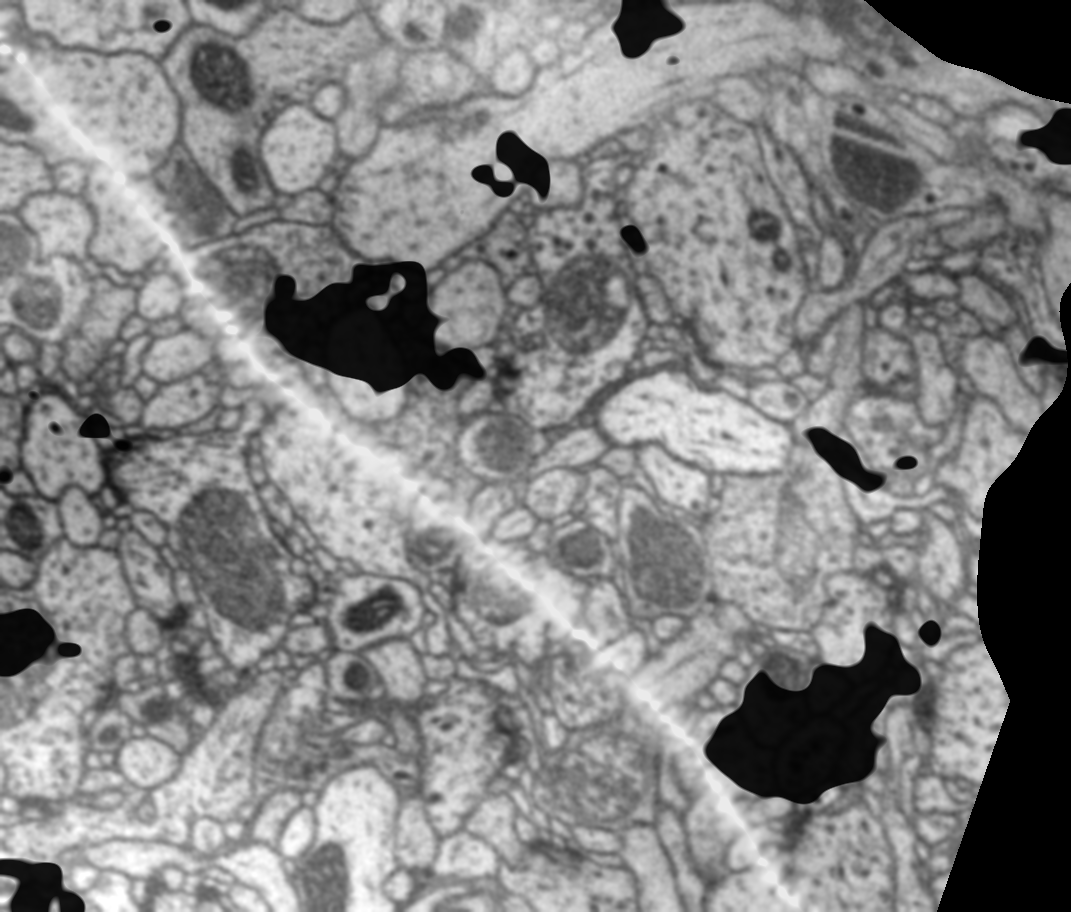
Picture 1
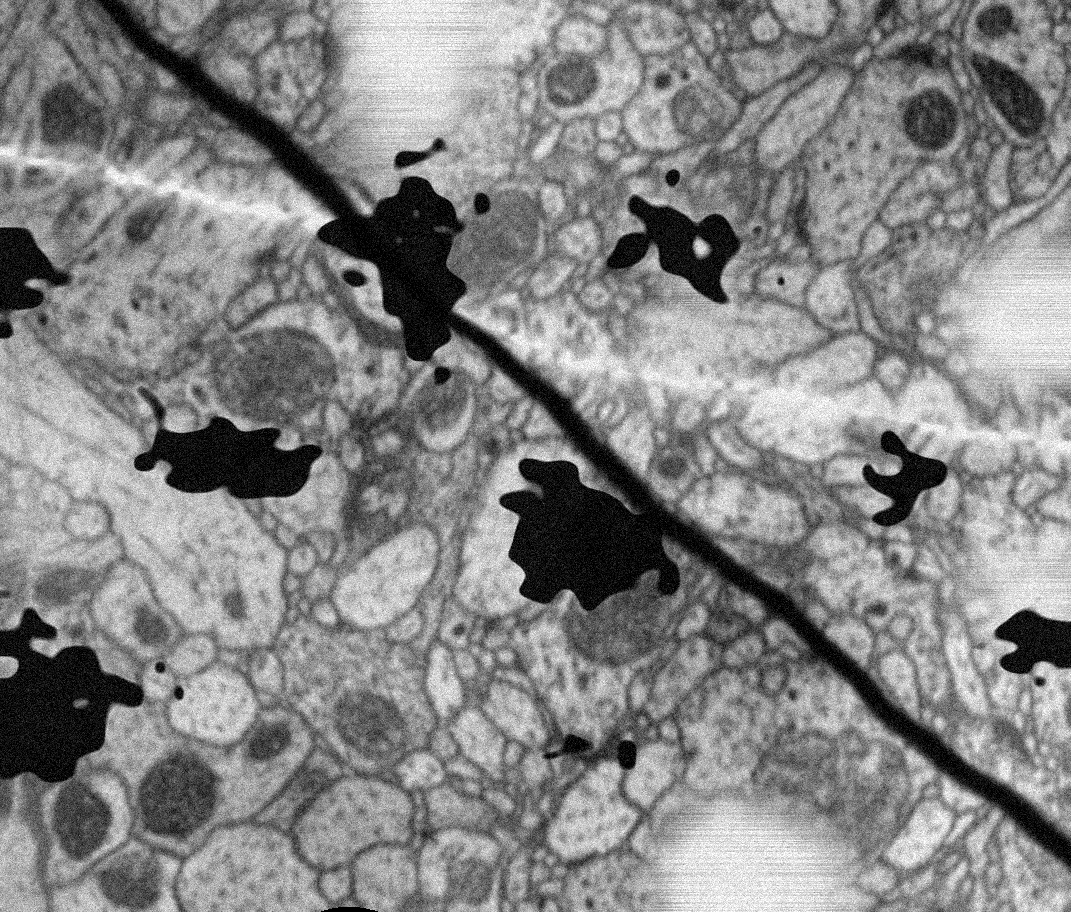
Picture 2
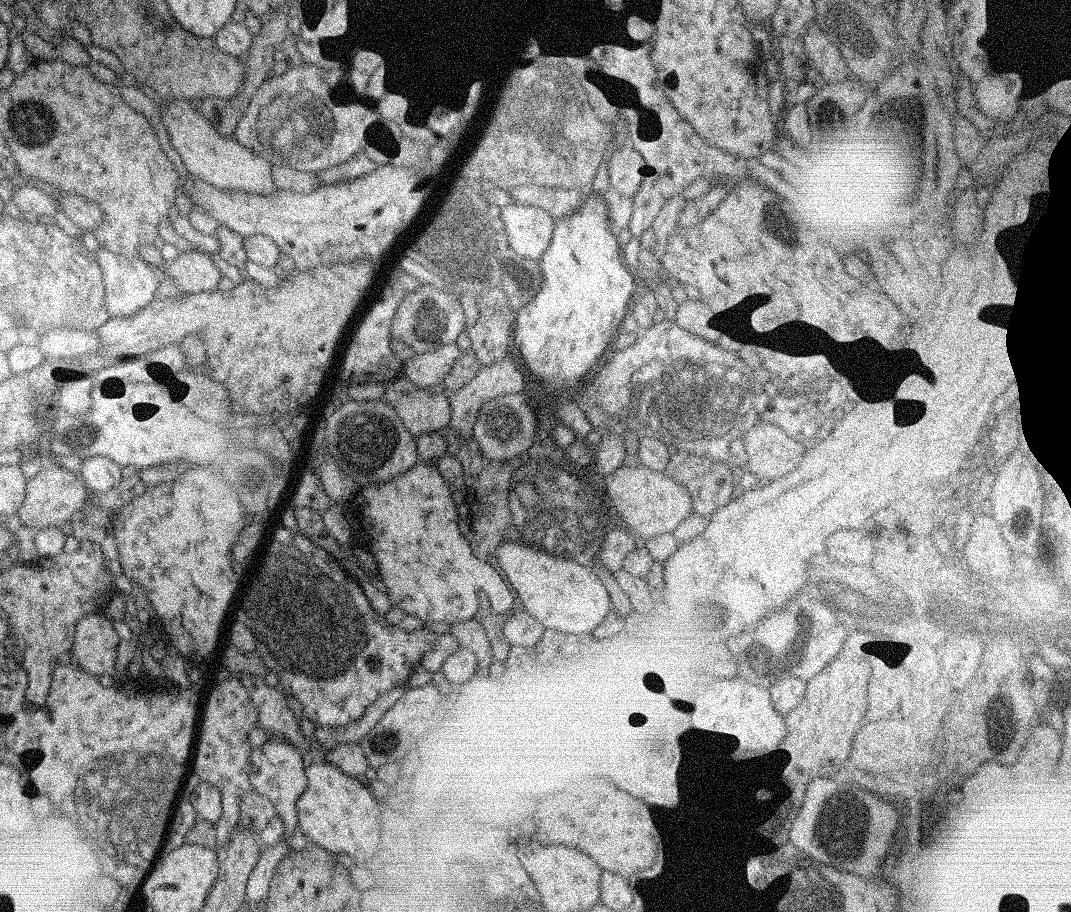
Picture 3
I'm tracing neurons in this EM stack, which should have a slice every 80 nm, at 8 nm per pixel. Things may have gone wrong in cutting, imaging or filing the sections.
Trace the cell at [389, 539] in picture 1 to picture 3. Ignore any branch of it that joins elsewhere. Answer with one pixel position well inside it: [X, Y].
[409, 523]

